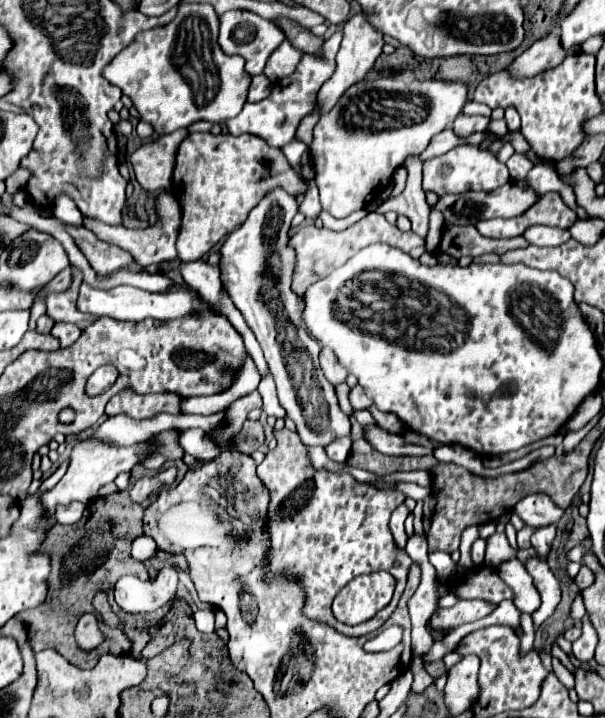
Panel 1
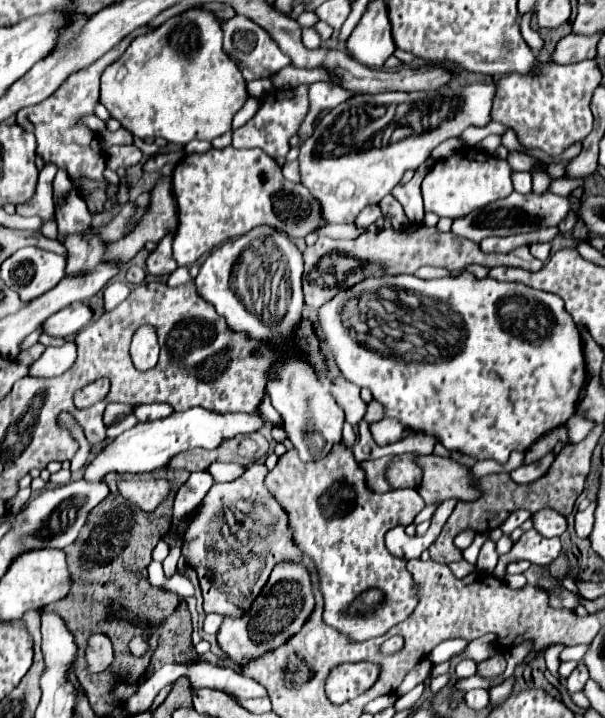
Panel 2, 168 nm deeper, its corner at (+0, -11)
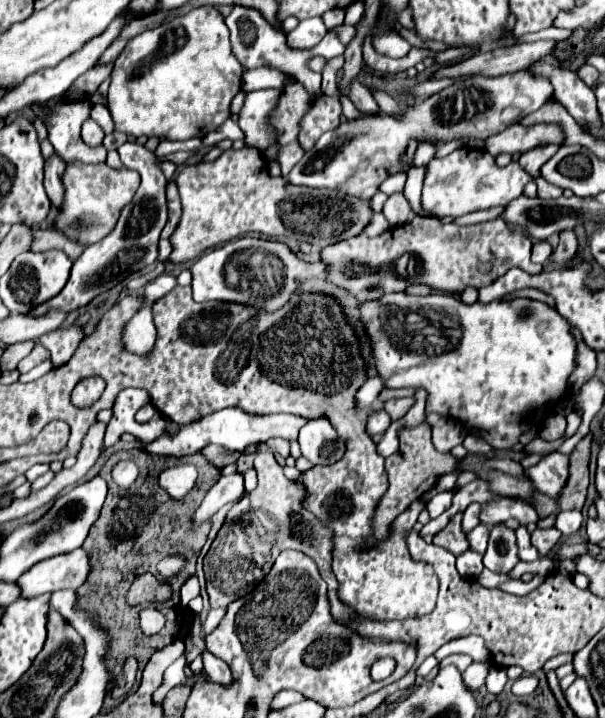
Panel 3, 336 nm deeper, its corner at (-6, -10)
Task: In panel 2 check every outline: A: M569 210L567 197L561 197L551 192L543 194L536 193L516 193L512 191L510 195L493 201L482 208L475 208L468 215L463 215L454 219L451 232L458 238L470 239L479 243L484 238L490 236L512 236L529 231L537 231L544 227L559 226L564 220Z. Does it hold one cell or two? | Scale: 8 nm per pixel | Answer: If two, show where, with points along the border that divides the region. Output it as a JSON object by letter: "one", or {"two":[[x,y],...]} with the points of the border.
{"A":"one"}

